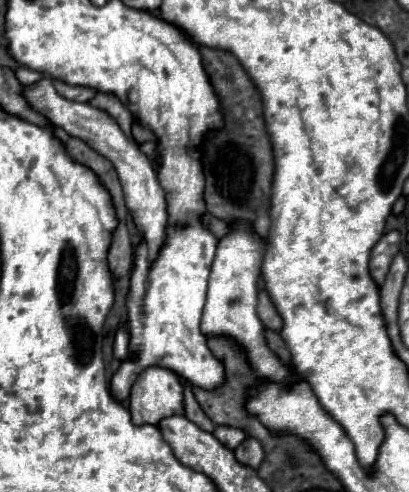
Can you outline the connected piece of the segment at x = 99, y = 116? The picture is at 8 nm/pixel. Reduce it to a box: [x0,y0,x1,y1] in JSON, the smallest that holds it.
[24,76,168,260]

